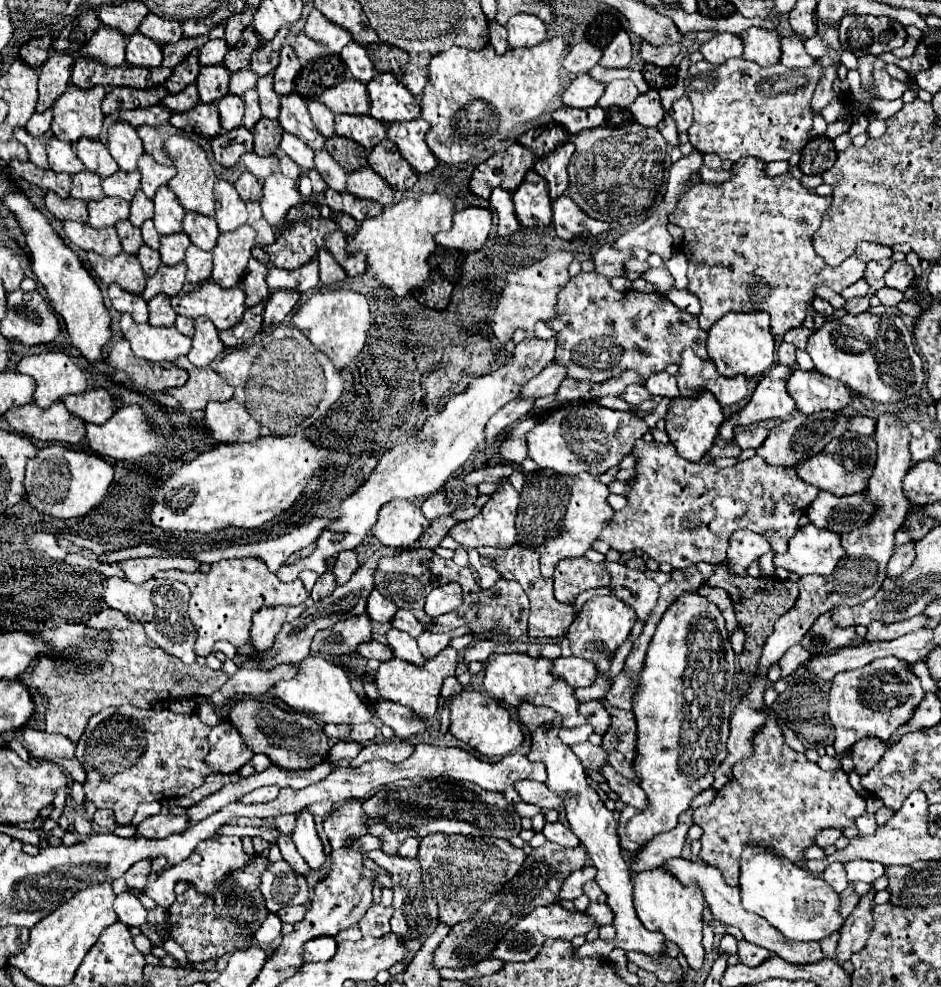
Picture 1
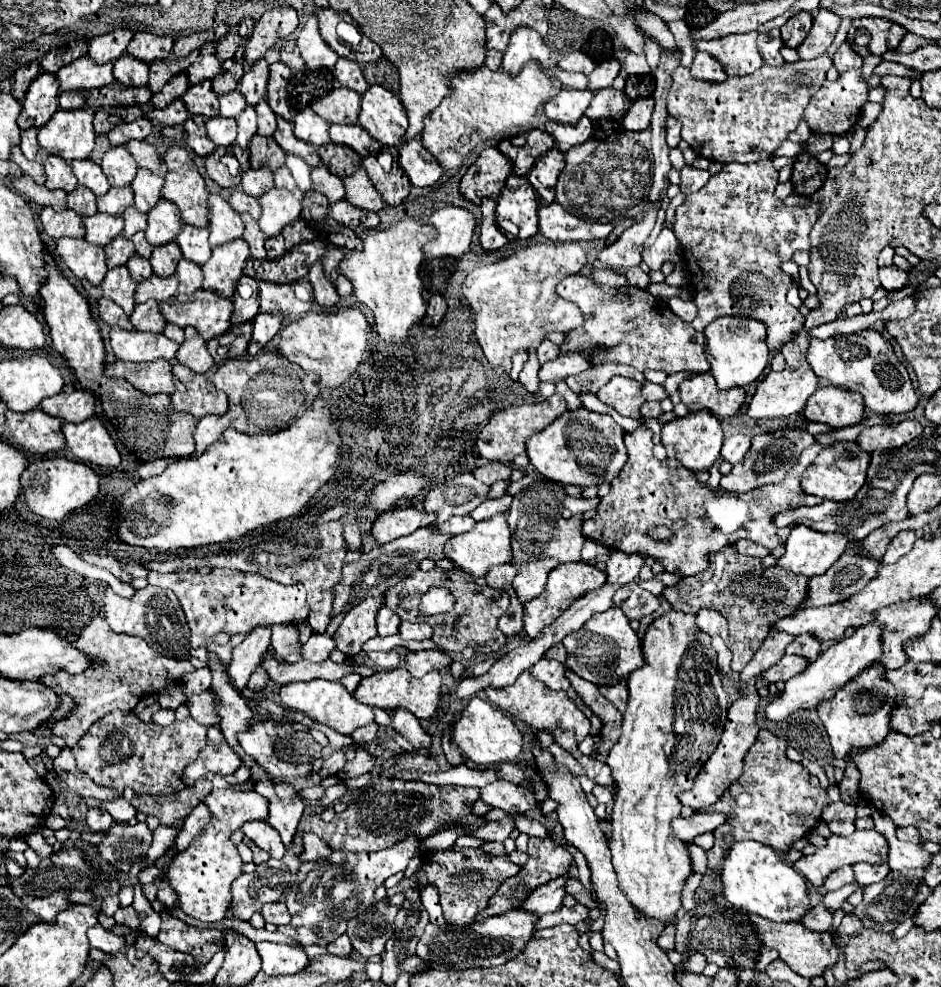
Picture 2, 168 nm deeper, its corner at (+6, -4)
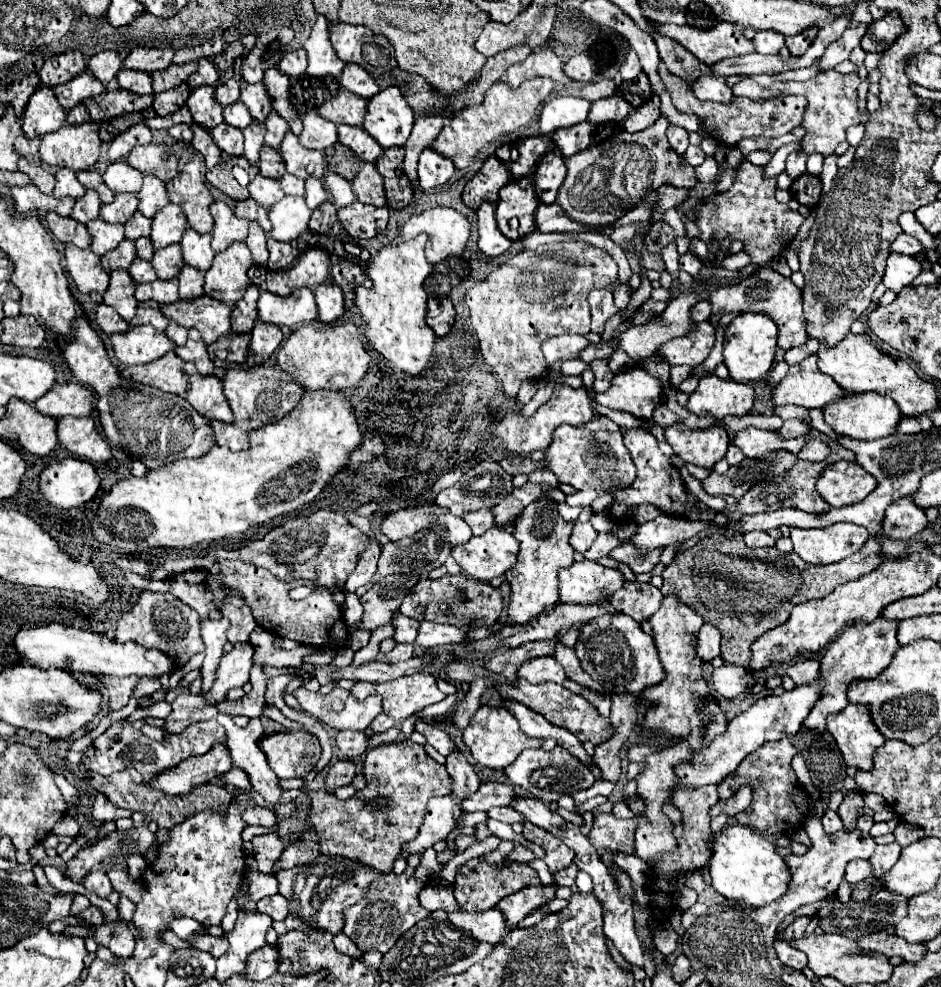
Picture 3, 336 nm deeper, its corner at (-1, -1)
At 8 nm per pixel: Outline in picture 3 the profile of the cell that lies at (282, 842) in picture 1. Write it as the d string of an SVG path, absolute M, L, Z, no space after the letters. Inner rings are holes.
M252 806L252 808L246 808L244 822L246 824L258 824L258 826L274 826L278 820L276 820L276 814L272 810Z

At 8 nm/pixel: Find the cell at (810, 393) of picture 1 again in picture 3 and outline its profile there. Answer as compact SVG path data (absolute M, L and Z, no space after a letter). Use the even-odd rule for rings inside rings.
M864 392L864 394L852 394L852 396L846 394L844 398L824 408L824 420L828 426L834 428L836 434L844 434L858 440L878 440L878 438L890 436L896 430L900 418L902 418L902 412L898 404L888 396L880 396L878 392Z

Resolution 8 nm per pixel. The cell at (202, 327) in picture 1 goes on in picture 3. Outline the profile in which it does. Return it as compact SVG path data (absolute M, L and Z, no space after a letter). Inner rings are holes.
M188 330L188 342L184 346L178 346L174 352L184 362L194 362L200 374L212 374L214 372L214 362L210 360L206 344L202 342L198 330Z

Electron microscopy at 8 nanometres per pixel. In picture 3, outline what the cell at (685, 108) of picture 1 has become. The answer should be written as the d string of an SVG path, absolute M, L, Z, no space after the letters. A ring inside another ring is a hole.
M670 124L668 130L666 130L666 136L668 136L670 146L672 146L678 154L684 154L684 152L686 152L686 148L688 148L688 132L686 132L684 128Z

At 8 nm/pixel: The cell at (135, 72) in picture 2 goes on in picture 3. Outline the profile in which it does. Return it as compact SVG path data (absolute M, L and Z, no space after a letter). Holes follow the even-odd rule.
M120 70L116 76L120 88L134 92L134 94L154 94L152 84L150 84L150 76L146 72L136 72L136 70Z

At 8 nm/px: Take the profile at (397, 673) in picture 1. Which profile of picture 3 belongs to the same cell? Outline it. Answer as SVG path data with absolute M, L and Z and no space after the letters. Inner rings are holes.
M418 672L412 676L404 676L398 680L390 680L384 684L372 682L356 682L352 694L358 700L368 698L370 694L380 694L384 700L384 712L394 720L404 720L430 704L436 704L446 698L436 686L436 678L426 672Z

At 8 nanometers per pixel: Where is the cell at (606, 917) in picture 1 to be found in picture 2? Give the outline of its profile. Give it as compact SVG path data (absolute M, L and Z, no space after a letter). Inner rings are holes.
M577 903L577 905L571 907L571 909L563 907L561 911L555 911L555 913L549 913L549 915L541 915L541 919L537 921L537 929L555 927L555 925L561 925L561 923L577 925L579 921L587 921L587 919L589 919L589 909Z

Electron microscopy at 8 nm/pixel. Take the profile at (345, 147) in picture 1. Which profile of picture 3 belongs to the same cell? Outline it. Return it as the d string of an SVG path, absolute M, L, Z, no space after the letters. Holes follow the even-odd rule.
M336 142L328 150L324 150L324 158L326 158L328 170L344 176L350 182L356 178L356 174L360 172L360 166L362 166L362 162L354 156L354 152L350 148L342 146L340 142Z

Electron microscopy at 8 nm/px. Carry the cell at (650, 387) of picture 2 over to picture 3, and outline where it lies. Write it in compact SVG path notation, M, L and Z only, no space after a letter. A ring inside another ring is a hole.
M672 366L672 370L670 370L670 382L672 382L672 386L680 386L690 374L692 374L692 368Z

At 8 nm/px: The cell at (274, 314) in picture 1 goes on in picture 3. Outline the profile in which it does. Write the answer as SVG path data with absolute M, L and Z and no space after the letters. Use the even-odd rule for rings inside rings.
M256 322L252 330L252 340L250 340L250 354L256 358L256 362L264 362L272 356L272 352L280 346L282 342L282 332L280 328L264 322Z

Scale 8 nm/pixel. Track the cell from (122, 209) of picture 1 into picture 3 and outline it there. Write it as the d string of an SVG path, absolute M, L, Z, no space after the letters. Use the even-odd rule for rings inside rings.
M92 220L86 224L92 244L90 250L96 252L98 256L104 256L106 252L114 250L122 240L124 240L124 226L122 224L108 224L104 220Z

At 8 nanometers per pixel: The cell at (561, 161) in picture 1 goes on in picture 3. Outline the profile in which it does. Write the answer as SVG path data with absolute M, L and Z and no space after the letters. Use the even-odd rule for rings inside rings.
M554 148L552 152L548 152L548 156L544 156L540 160L540 164L534 172L534 188L536 188L538 200L544 204L552 204L556 200L558 188L564 182L564 176L566 176L564 158Z

